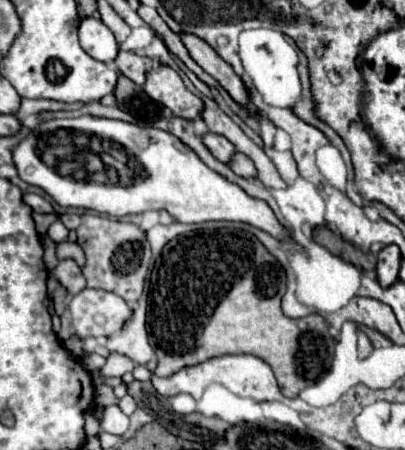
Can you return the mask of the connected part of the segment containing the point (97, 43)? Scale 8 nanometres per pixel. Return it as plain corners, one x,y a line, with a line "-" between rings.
87,18
81,22
79,42
81,48
99,62
111,62
117,58
119,48
115,36
99,18

